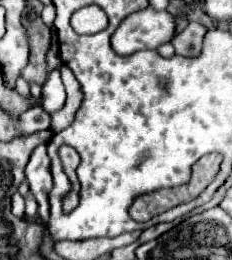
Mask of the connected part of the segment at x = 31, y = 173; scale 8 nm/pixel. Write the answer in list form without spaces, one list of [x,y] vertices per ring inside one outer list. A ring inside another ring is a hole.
[[[45,144],[37,146],[25,166],[25,178],[27,184],[39,204],[39,220],[45,222],[49,220],[49,192],[53,188],[53,180],[51,180],[51,172],[49,172],[49,156],[45,152]]]

